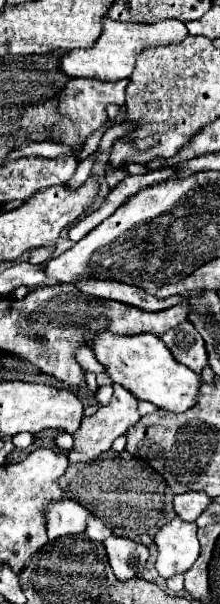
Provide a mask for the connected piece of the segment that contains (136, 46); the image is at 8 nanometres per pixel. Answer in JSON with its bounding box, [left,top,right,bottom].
[62,17,188,81]

